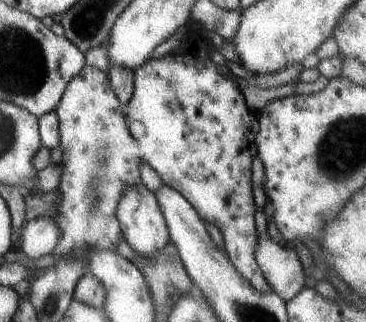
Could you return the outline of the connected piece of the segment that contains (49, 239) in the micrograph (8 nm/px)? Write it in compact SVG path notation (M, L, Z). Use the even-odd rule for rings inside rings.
M39 217L27 221L17 243L20 247L20 255L26 259L35 260L40 256L52 254L53 249L58 245L59 237L60 230L53 219Z

